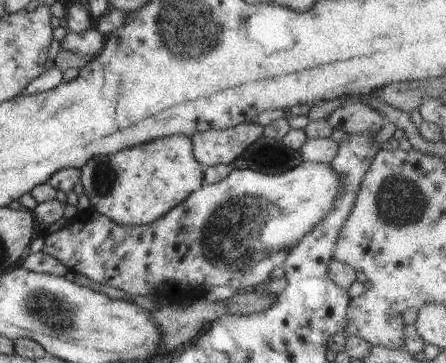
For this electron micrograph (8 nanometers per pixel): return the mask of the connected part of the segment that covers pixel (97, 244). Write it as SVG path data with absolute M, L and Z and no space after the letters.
M302 161L296 167L279 174L263 174L252 171L251 169L232 169L232 171L220 181L213 184L204 182L198 189L195 189L184 201L175 205L170 211L159 217L156 221L149 223L149 225L140 224L137 226L125 226L115 224L113 221L107 220L107 217L96 213L91 207L87 209L87 219L77 219L69 225L65 225L59 231L45 235L43 237L43 249L41 252L56 259L60 264L67 268L68 273L80 273L81 276L87 278L87 282L96 282L108 285L109 287L119 289L131 297L166 297L170 303L177 303L183 299L195 299L203 297L203 295L210 289L210 287L228 285L234 292L244 292L250 289L257 289L263 286L269 280L269 272L274 267L279 267L283 259L287 256L288 250L295 246L295 243L303 237L305 233L316 222L322 218L339 194L338 178L330 169L329 164L318 162Z

